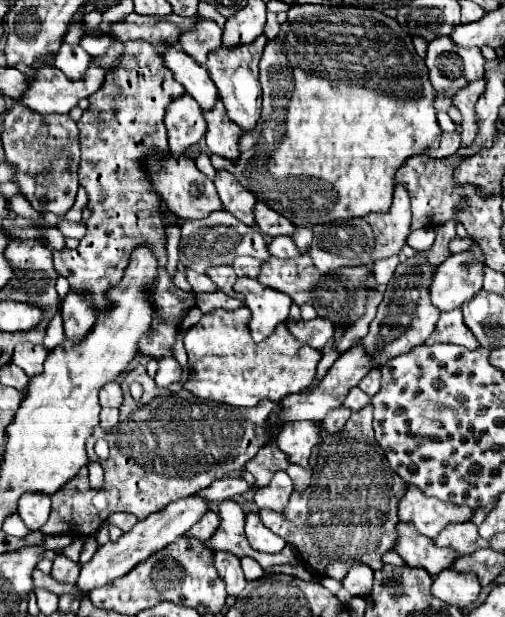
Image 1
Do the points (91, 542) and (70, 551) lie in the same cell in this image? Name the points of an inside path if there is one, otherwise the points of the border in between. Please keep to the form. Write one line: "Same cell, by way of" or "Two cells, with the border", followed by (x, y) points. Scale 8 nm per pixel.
Two cells, with the border (78, 564), (80, 552), (82, 551), (82, 548), (84, 546), (84, 540)

